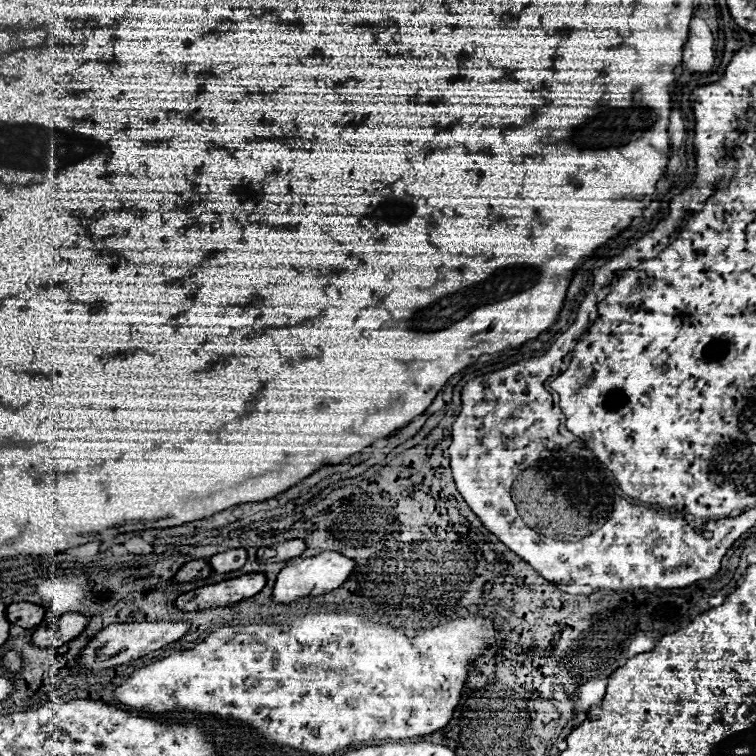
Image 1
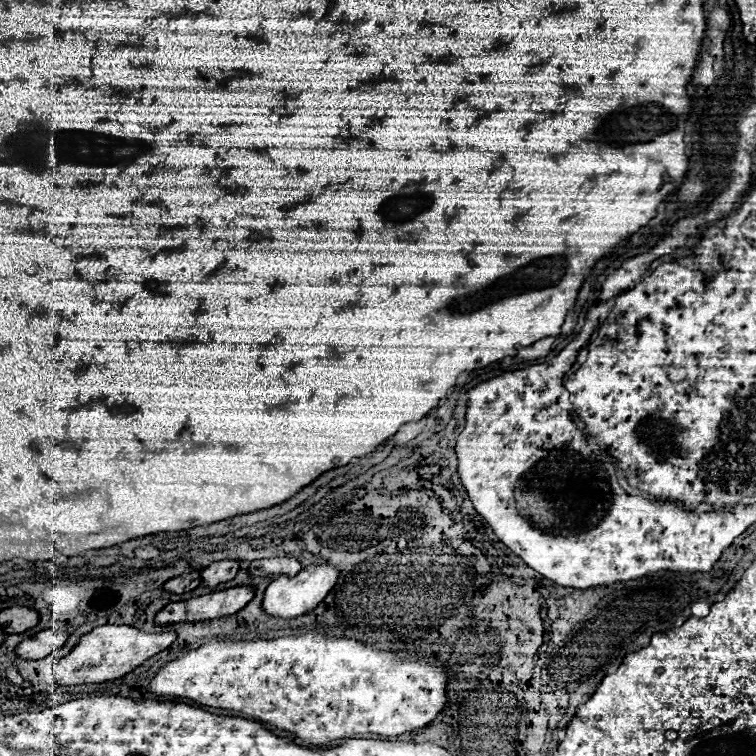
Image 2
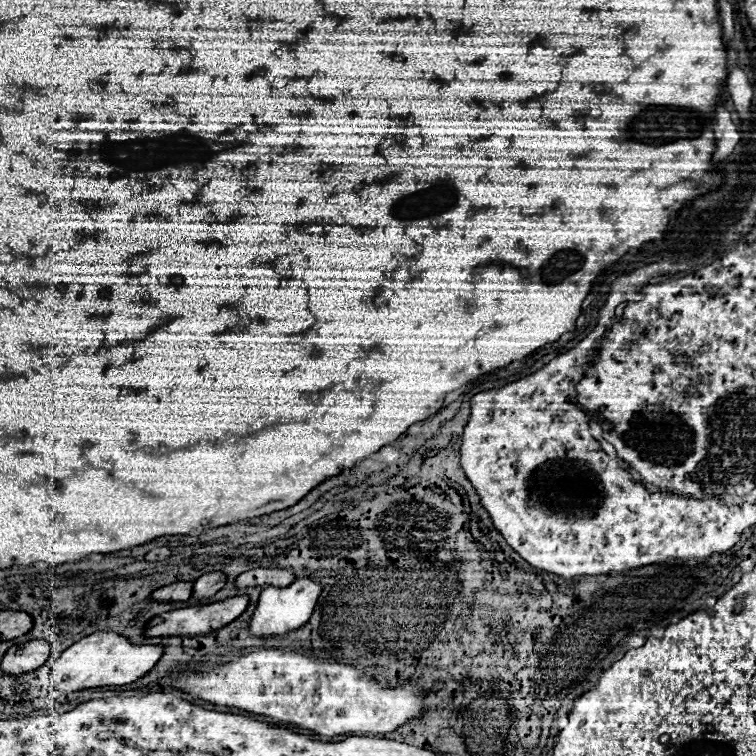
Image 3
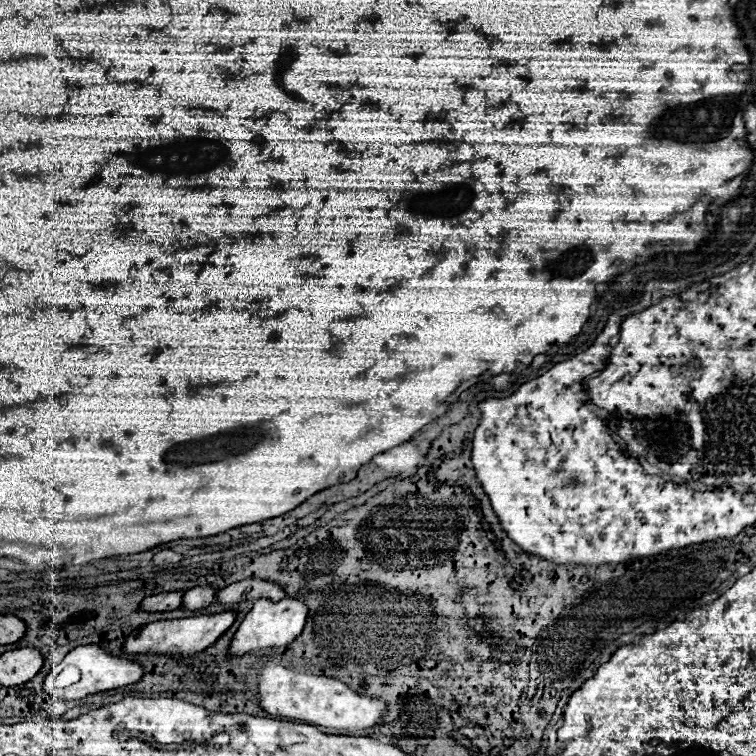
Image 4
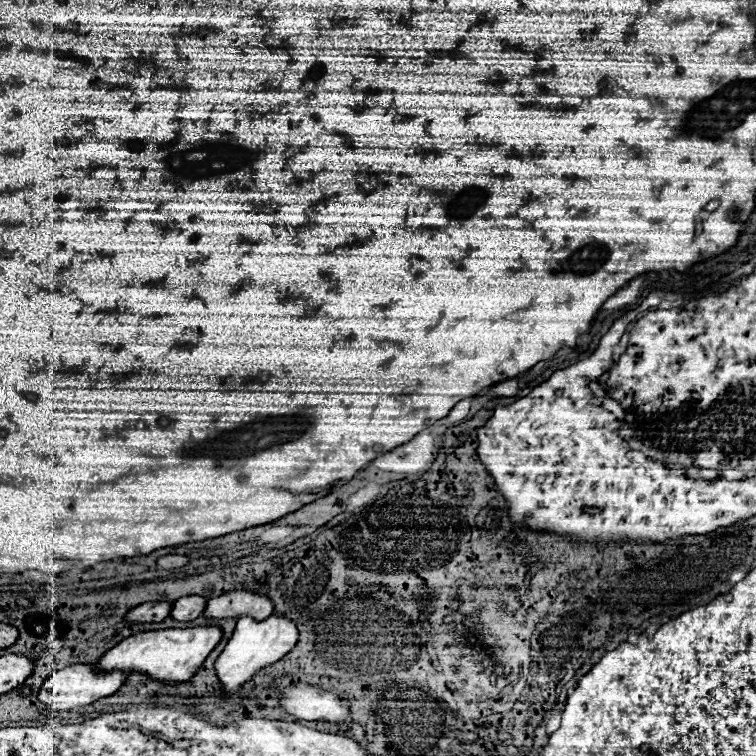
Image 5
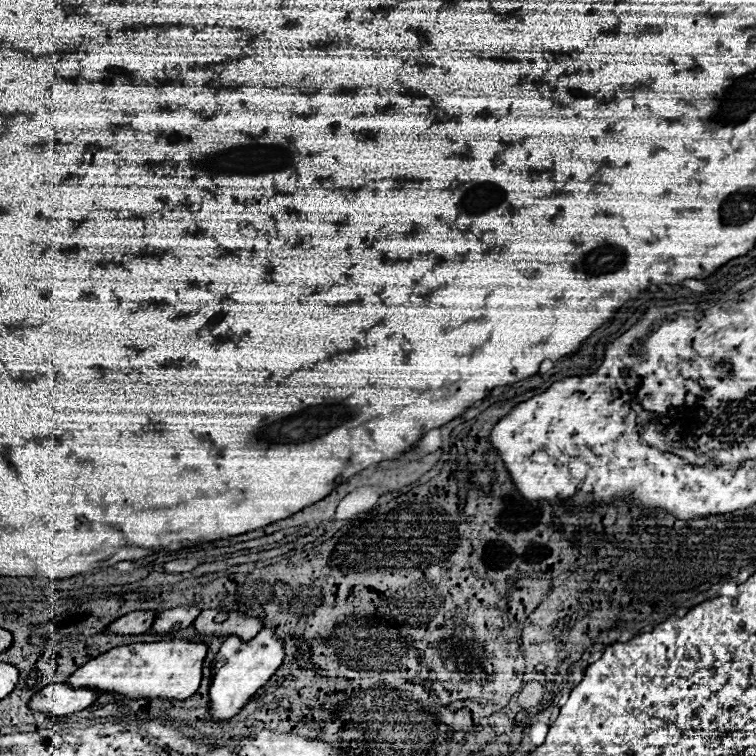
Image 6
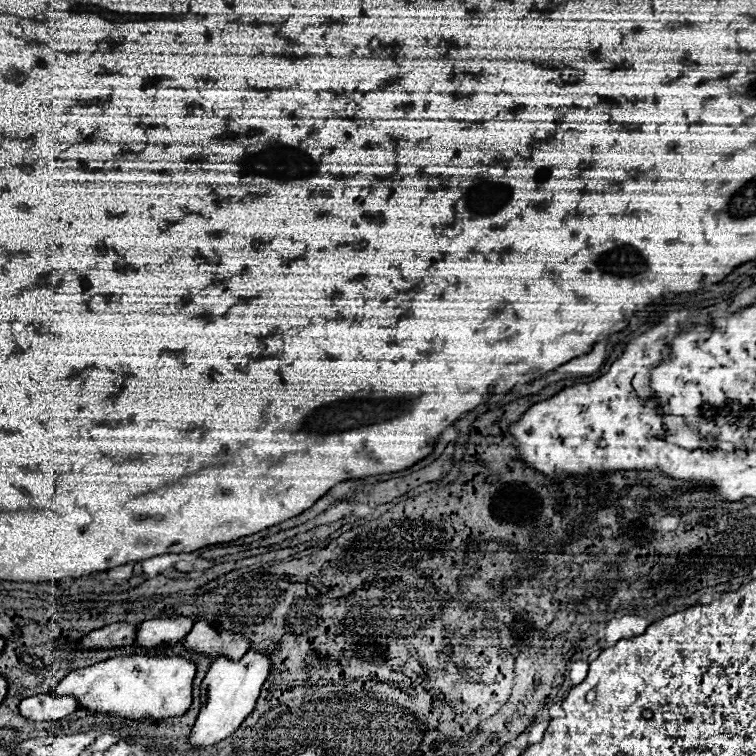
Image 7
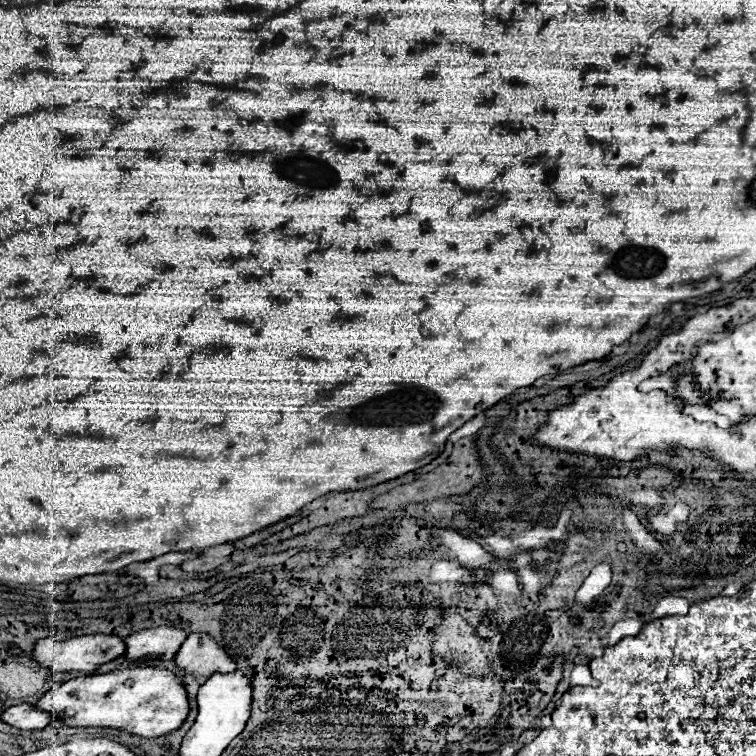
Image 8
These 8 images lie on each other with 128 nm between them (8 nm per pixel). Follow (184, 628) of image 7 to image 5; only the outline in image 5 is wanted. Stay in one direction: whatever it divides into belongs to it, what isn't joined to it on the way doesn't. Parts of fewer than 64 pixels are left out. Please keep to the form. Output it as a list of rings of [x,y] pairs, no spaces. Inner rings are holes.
[[[182,596],[172,604],[172,618],[178,622],[188,622],[198,618],[206,608],[206,600],[202,596]]]

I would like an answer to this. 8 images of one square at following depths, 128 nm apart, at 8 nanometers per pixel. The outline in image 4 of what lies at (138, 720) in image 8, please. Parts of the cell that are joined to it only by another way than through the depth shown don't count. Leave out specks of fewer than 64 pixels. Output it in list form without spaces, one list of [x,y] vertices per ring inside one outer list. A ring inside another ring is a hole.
[[[220,612],[220,614],[202,614],[202,616],[188,616],[176,620],[158,620],[142,626],[134,634],[128,636],[124,644],[124,652],[128,654],[174,654],[174,656],[188,656],[202,652],[210,644],[214,644],[236,620],[236,612]]]

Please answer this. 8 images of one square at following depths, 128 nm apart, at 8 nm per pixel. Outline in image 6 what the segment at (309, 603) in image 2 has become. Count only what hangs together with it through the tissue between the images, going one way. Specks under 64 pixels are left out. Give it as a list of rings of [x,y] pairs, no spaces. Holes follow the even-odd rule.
[[[262,628],[248,642],[240,640],[240,636],[228,636],[212,664],[214,678],[210,686],[210,718],[212,720],[232,718],[252,698],[252,694],[270,680],[270,676],[278,670],[282,660],[284,660],[284,640],[276,634],[276,630]]]

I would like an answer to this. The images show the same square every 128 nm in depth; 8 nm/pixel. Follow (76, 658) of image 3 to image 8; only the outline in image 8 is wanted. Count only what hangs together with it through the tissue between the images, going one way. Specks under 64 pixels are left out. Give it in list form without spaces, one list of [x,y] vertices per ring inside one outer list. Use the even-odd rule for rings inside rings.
[[[18,704],[8,708],[2,714],[2,720],[14,728],[24,728],[24,730],[44,730],[54,718],[44,712],[38,710],[34,704]]]

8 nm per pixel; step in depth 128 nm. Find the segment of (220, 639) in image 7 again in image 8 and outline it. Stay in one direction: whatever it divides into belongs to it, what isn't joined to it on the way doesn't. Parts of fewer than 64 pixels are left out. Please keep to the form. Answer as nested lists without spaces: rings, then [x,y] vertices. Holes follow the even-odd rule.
[[[188,634],[184,644],[176,654],[176,664],[194,676],[210,676],[212,672],[234,672],[236,662],[228,656],[228,652],[216,644],[216,640],[208,634]]]

